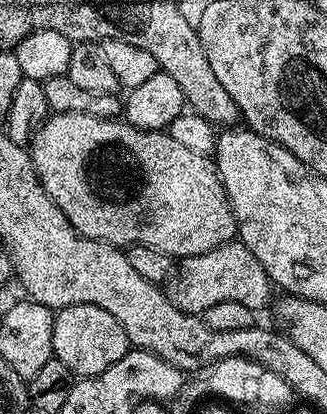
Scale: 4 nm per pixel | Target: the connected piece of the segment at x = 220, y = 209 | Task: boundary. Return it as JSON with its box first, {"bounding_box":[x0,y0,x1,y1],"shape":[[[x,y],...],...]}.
{"bounding_box":[29,112,237,258],"shape":[[[56,112],[48,115],[35,131],[35,135],[29,141],[29,151],[31,161],[35,167],[35,176],[41,182],[45,194],[65,214],[65,218],[83,236],[88,236],[94,240],[106,240],[108,244],[116,246],[130,246],[133,244],[144,244],[153,246],[161,250],[166,256],[172,258],[182,258],[193,254],[205,254],[217,246],[234,240],[237,236],[235,227],[235,215],[231,213],[231,203],[225,194],[225,186],[221,182],[219,172],[215,168],[215,161],[206,152],[189,150],[181,146],[181,142],[176,142],[167,130],[144,130],[134,128],[123,118],[112,118],[110,116],[94,116],[93,114],[81,114],[80,112]]]}

